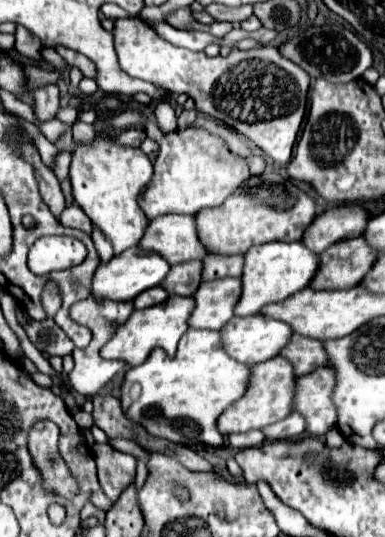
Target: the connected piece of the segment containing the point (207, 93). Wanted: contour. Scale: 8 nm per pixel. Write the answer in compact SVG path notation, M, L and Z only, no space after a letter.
M140 18L116 20L112 34L114 34L114 48L118 54L118 64L128 76L162 86L172 94L182 94L182 92L188 94L190 98L194 98L198 112L238 130L240 134L250 138L256 146L260 146L276 164L290 162L292 146L296 142L296 134L300 130L306 112L310 76L288 58L282 58L274 46L264 46L258 50L232 50L228 56L210 58L204 52L192 52L166 42Z

